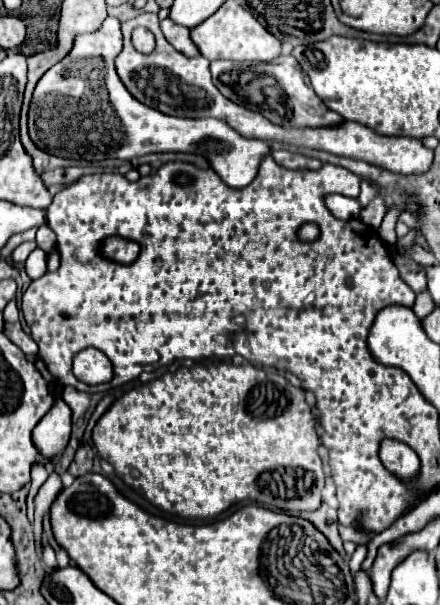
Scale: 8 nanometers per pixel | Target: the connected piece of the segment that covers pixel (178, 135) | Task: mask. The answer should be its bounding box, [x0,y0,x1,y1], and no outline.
[29,17,269,187]

